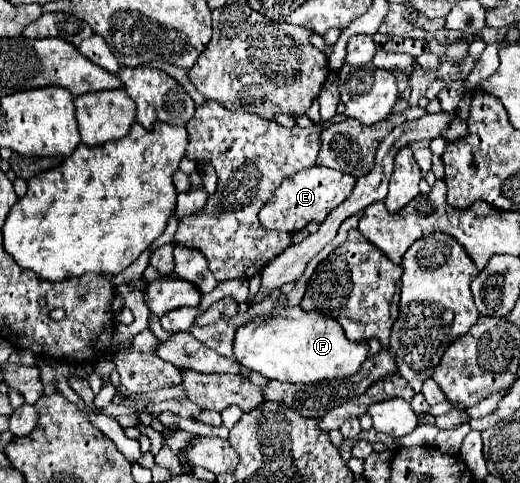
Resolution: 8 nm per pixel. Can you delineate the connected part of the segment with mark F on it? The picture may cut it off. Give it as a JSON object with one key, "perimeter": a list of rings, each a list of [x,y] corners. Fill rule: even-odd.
{"perimeter":[[[299,306],[283,308],[275,316],[243,324],[235,336],[235,356],[241,366],[279,382],[317,384],[347,378],[361,370],[367,354],[367,342],[351,342],[335,320],[319,312],[305,312]]]}

